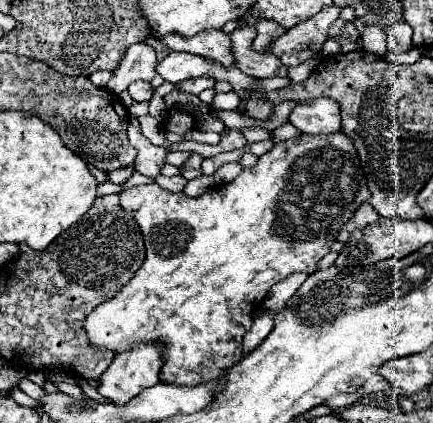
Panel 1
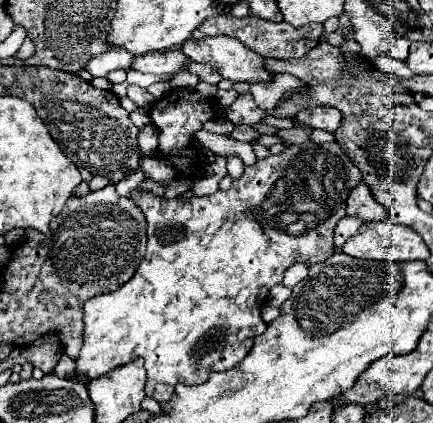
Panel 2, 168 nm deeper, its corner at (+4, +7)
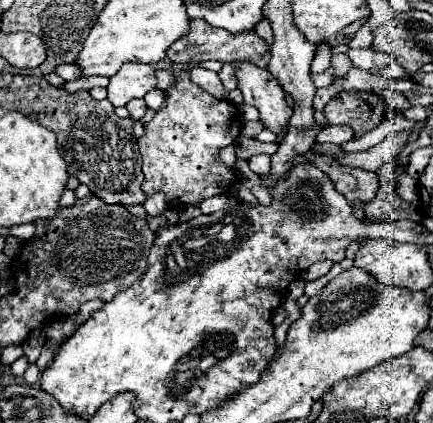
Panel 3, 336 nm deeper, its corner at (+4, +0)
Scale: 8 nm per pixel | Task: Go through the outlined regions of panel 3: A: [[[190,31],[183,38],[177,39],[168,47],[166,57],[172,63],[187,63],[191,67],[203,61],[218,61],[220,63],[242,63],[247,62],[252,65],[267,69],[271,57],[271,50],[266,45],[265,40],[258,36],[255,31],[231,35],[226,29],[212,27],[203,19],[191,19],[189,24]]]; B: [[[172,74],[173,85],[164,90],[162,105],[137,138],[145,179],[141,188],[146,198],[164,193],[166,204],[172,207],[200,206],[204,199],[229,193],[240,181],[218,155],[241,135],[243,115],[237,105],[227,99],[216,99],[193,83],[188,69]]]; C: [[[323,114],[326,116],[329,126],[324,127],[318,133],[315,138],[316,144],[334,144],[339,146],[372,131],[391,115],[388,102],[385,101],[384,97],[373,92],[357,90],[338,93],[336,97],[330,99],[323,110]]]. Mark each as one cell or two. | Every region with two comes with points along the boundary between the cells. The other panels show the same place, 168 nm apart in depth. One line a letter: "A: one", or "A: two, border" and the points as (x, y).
A: one
B: one
C: two, border (329, 125), (346, 124), (355, 137)

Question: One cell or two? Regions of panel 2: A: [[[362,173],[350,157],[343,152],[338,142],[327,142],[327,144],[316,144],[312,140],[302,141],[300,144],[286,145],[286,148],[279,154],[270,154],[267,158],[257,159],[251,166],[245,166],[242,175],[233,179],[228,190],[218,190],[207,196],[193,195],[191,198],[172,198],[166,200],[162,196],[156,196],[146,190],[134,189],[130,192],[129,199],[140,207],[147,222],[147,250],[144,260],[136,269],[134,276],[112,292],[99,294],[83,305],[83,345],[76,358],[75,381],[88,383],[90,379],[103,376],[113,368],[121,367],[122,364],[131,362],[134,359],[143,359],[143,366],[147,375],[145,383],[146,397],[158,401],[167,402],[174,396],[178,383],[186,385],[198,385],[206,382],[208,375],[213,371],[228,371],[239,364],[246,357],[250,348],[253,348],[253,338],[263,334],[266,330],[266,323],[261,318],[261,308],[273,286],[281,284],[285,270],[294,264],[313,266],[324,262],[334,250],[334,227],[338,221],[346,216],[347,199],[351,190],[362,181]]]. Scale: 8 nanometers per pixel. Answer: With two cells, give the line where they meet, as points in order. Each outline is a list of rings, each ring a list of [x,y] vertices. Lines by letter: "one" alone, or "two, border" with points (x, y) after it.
A: one

